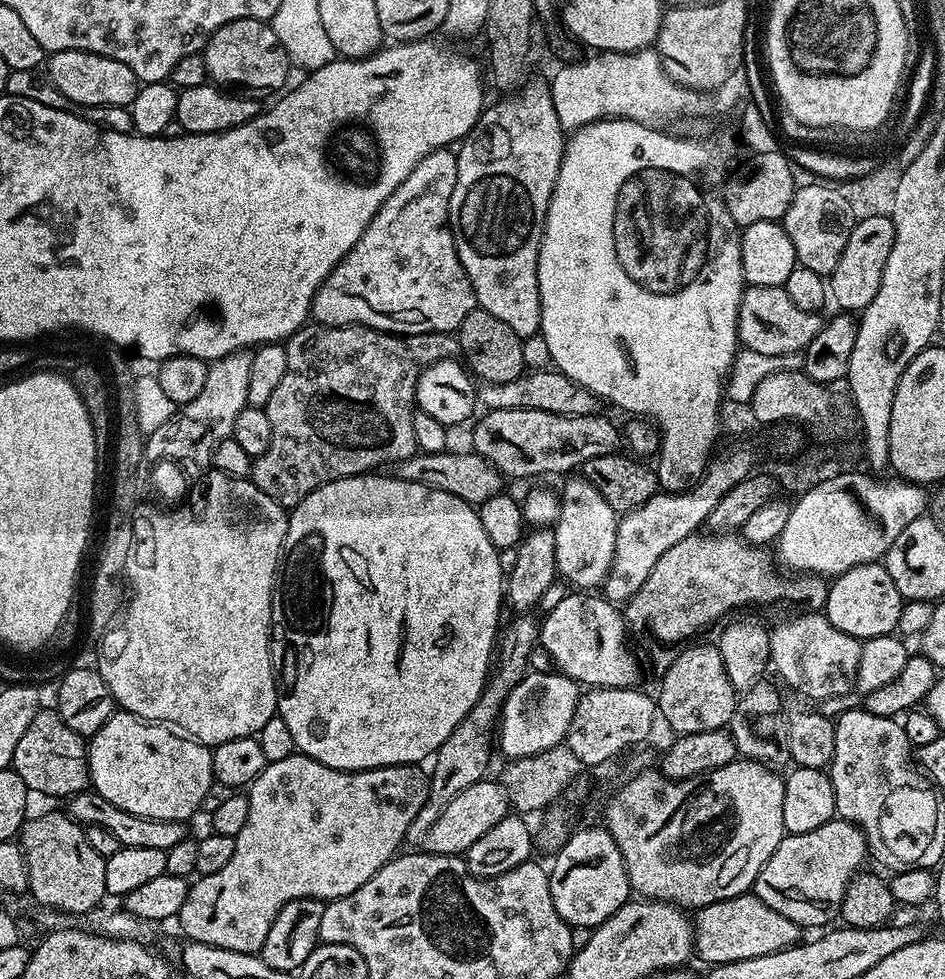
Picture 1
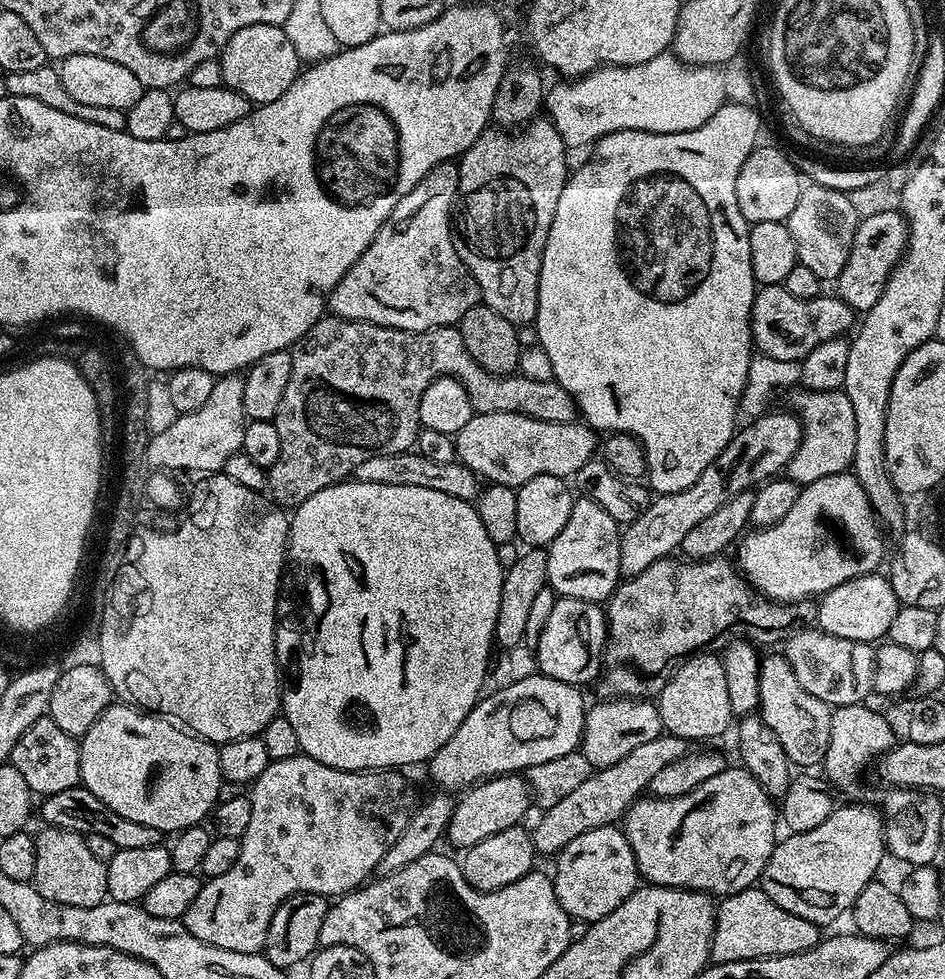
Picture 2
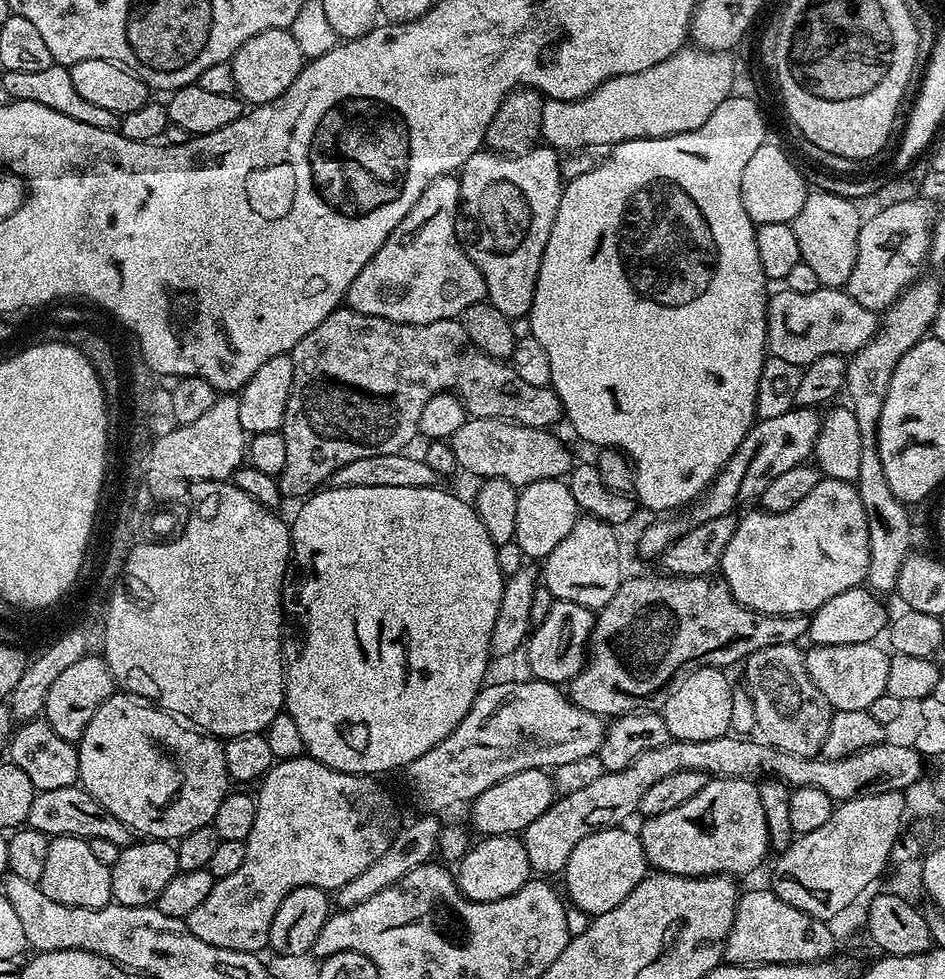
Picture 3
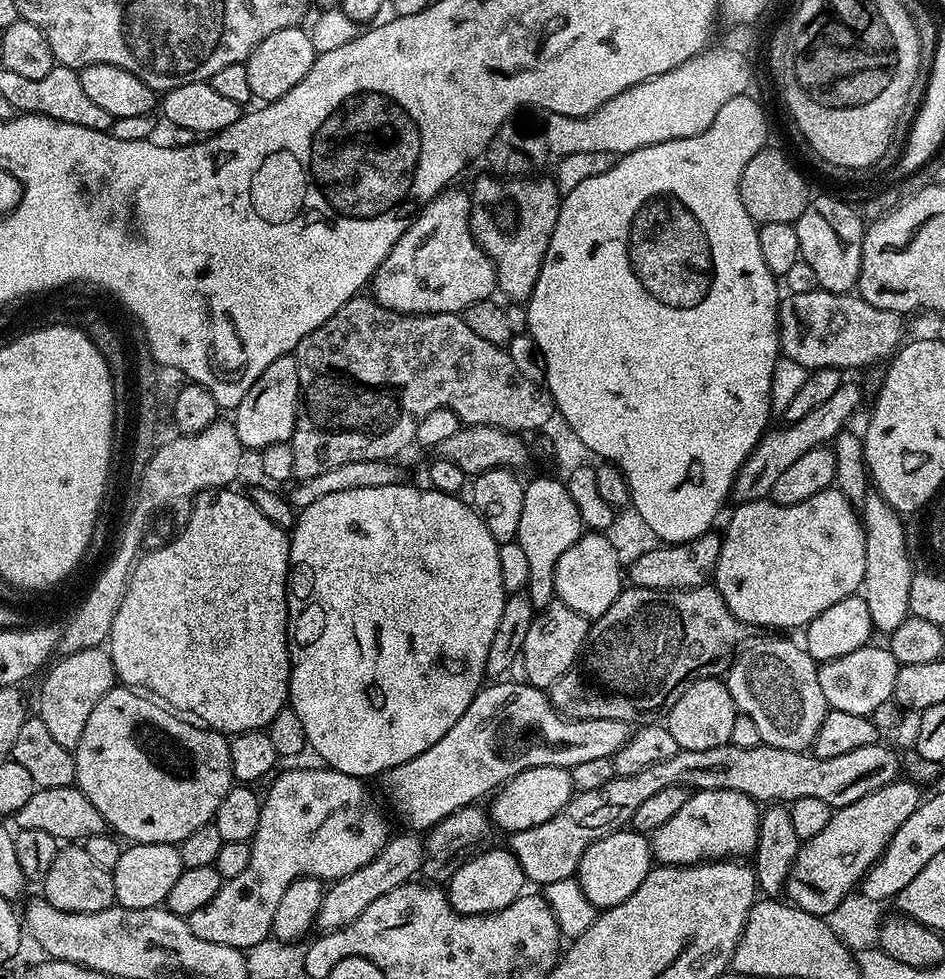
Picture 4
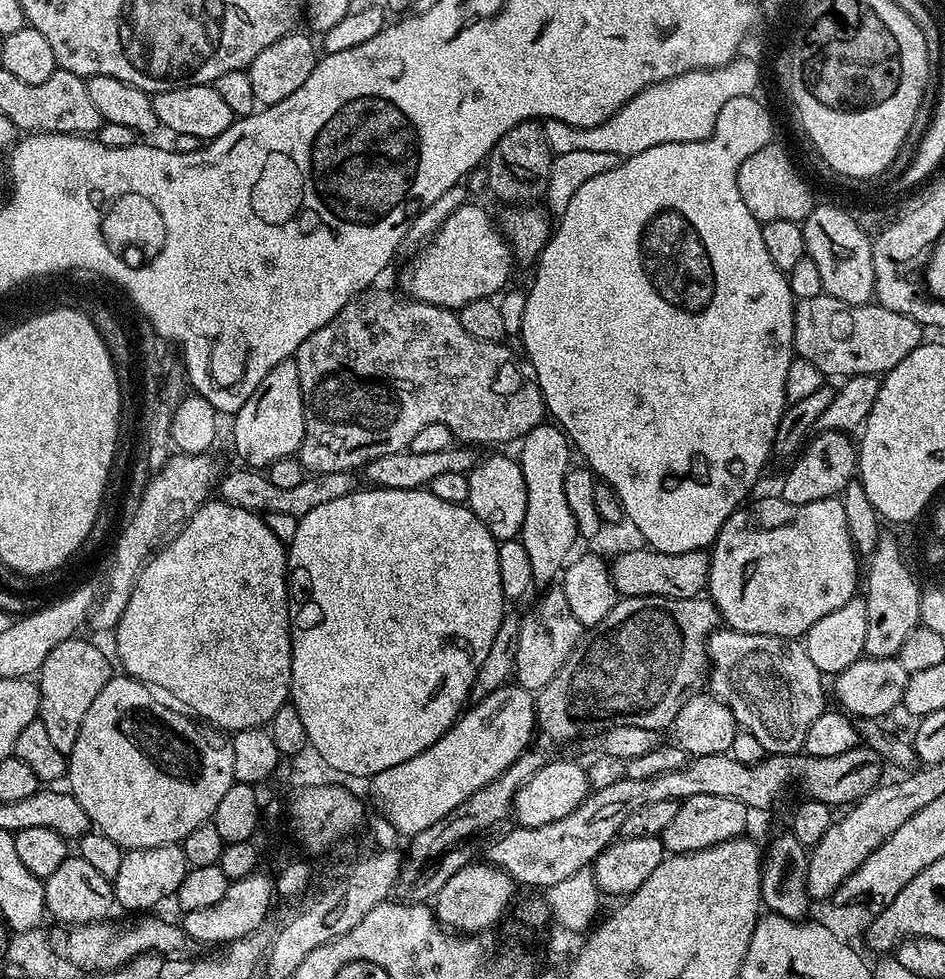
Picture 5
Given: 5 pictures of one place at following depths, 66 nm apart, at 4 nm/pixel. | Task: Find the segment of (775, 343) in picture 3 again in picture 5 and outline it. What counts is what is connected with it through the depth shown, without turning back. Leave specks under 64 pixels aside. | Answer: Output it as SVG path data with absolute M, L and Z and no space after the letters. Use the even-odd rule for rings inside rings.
M821 294L796 305L794 314L795 355L814 362L825 377L875 376L888 372L910 350L922 343L921 324L906 314L886 310L879 302L847 304L838 298Z

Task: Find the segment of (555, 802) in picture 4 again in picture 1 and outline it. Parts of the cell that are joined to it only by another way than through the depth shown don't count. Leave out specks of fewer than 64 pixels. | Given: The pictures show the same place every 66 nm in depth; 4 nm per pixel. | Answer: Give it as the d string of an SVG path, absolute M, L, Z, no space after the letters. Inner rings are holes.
M485 778L474 782L474 786L466 786L466 790L450 798L446 810L442 810L442 814L438 814L438 818L435 819L434 826L426 830L426 838L422 841L423 851L435 856L463 857L470 850L470 846L474 846L474 842L478 842L482 834L486 834L486 830L498 826L502 818L509 816L508 792L503 784L492 780Z

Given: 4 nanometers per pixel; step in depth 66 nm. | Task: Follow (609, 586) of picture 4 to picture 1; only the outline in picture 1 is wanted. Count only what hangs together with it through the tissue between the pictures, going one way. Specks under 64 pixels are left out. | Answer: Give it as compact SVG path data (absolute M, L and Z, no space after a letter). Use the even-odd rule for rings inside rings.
M572 474L567 477L564 489L559 489L560 516L554 523L554 558L556 559L556 571L561 581L572 584L576 590L596 590L604 583L604 575L608 573L608 567L612 561L612 547L616 541L616 525L618 513L612 509L610 502L598 494L597 488L583 476Z

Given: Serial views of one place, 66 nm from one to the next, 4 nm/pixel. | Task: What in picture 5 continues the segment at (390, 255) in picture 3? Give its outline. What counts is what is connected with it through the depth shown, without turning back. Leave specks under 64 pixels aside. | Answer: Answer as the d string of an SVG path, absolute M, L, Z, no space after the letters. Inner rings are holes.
M467 202L454 210L430 239L427 241L428 252L420 252L400 272L400 284L405 288L413 300L421 300L427 304L433 304L439 308L458 310L475 300L486 300L495 297L505 287L508 275L512 272L514 257L512 247L504 239L503 232L488 217L484 208L479 208L474 202Z

